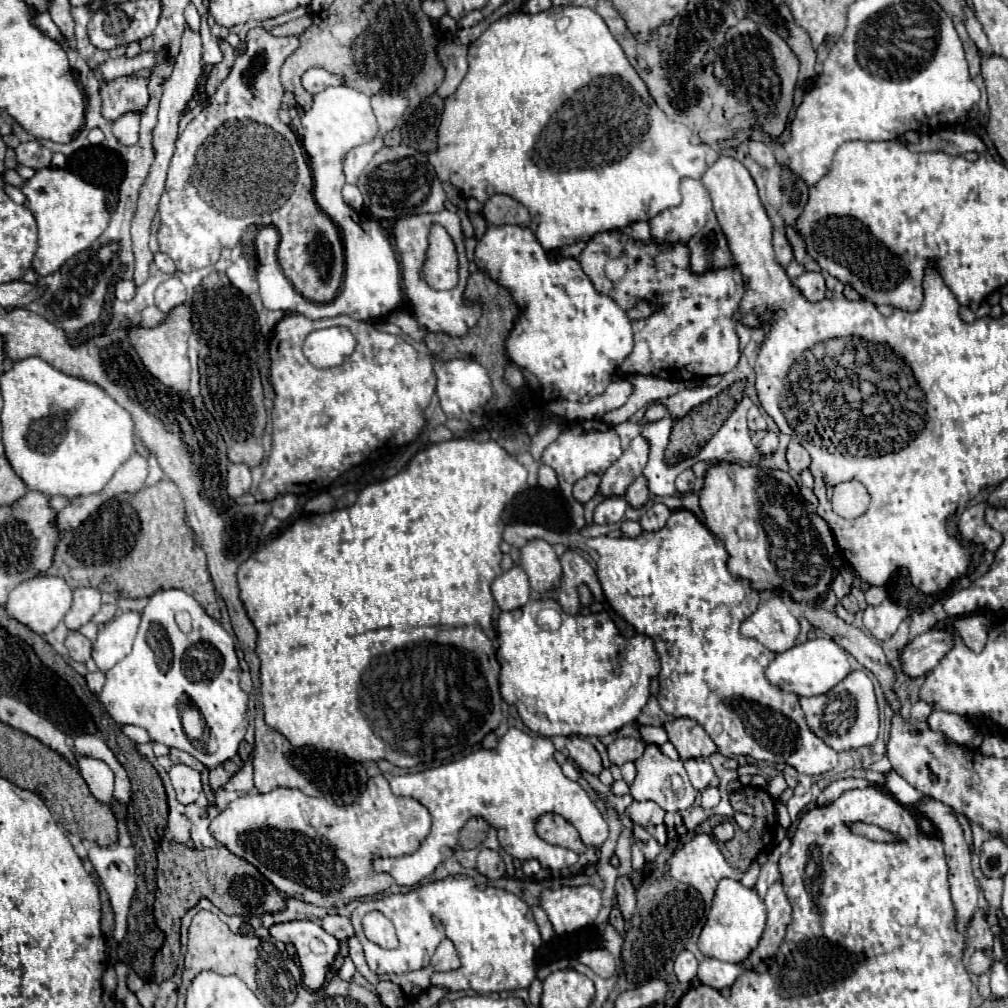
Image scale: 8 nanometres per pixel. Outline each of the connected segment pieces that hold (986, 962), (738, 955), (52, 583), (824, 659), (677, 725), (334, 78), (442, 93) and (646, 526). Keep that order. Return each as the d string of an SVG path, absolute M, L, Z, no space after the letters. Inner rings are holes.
M975 952L973 956L971 956L971 962L969 962L969 970L973 972L973 974L983 974L983 972L987 972L989 968L991 968L991 964L993 964L993 958L989 956L989 954L985 954L985 952Z
M723 878L717 886L711 912L699 936L699 950L723 962L741 962L757 944L765 930L765 904L753 888L745 888L733 878Z
M37 576L37 578L23 582L11 590L9 600L5 604L5 610L11 618L25 624L33 632L47 634L47 632L57 628L57 624L71 610L71 604L73 604L73 590L69 588L69 584L63 578L59 578L59 576Z
M815 638L815 640L807 640L805 644L797 644L791 650L781 652L767 668L767 678L775 686L787 692L795 692L797 696L825 694L849 674L851 674L851 664L849 664L847 652L831 638Z
M677 718L665 724L669 742L677 748L681 760L689 758L709 758L717 752L717 744L705 732L705 728L691 718Z
M309 68L303 76L301 76L301 82L303 82L303 88L309 92L309 94L317 94L321 90L325 90L327 86L341 86L343 84L343 78L339 74L333 74L333 72L327 72L323 68Z
M443 40L437 48L437 56L441 60L441 64L445 66L447 74L445 74L445 82L439 86L437 90L437 96L441 100L449 98L457 86L461 84L461 80L465 78L467 74L467 48L465 46L459 46L451 40Z
M653 504L641 518L641 526L643 530L661 530L669 518L671 510L663 504Z

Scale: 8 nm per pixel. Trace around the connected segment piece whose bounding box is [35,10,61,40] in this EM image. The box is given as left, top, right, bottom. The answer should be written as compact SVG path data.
M45 10L45 12L37 12L37 14L35 14L35 22L37 22L37 26L39 26L43 32L47 32L51 38L55 38L55 40L61 38L61 32L59 32L59 28L55 26L55 22L51 20L51 16L47 14L47 10Z

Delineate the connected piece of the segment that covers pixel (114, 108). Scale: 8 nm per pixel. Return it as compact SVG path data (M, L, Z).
M121 76L101 86L101 112L109 122L115 122L127 112L143 112L149 98L149 78Z

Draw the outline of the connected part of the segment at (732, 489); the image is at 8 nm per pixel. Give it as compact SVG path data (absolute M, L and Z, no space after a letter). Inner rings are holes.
M717 462L703 478L699 502L707 528L729 552L727 566L733 576L747 578L757 590L783 588L799 602L811 602L829 590L837 550L833 532L823 518L811 518L807 502L789 472L755 464ZM745 518L755 520L759 526L755 540L741 540L737 536L737 526Z

